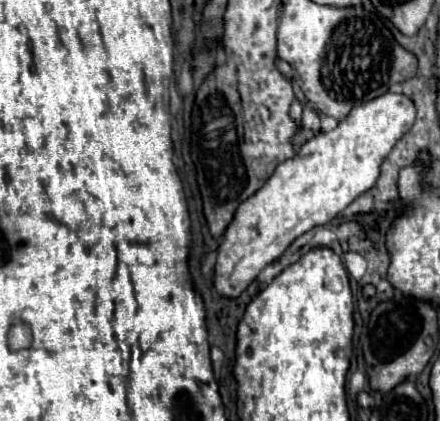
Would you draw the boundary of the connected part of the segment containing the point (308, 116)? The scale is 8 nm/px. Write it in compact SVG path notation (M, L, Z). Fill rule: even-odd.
M306 106L303 109L307 109L307 112L302 114L302 126L304 128L309 128L314 133L320 131L320 118L316 115L316 111L314 111L312 106ZM311 109L311 111L310 111Z

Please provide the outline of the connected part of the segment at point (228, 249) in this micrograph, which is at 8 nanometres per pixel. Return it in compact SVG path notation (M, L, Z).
M383 94L371 102L365 102L349 112L345 120L331 132L319 132L311 140L307 140L295 158L277 164L275 172L269 176L265 186L251 198L239 204L233 222L227 226L223 234L223 242L217 250L215 262L215 290L223 298L237 298L247 286L257 278L257 274L277 260L285 248L301 234L311 230L313 226L321 226L331 222L339 212L343 212L357 196L367 192L379 178L379 166L383 158L391 152L397 140L413 126L415 122L415 106L403 94Z

